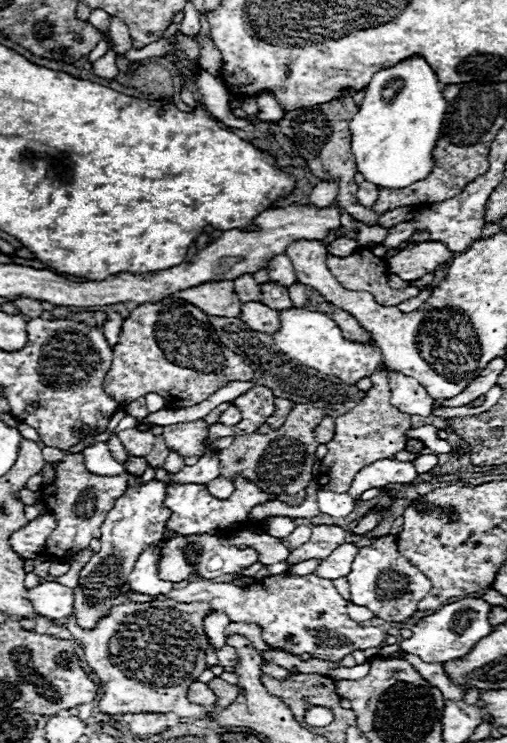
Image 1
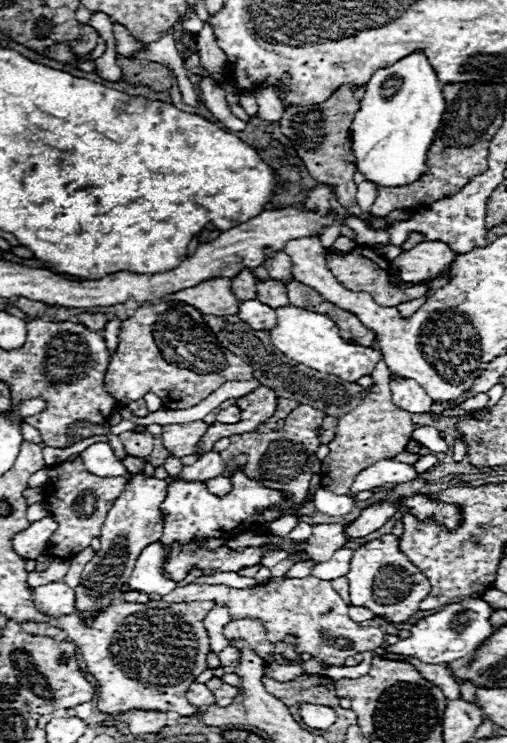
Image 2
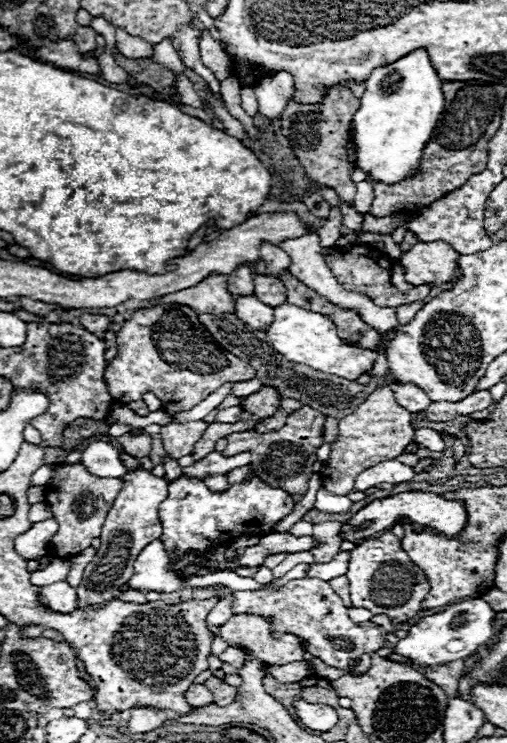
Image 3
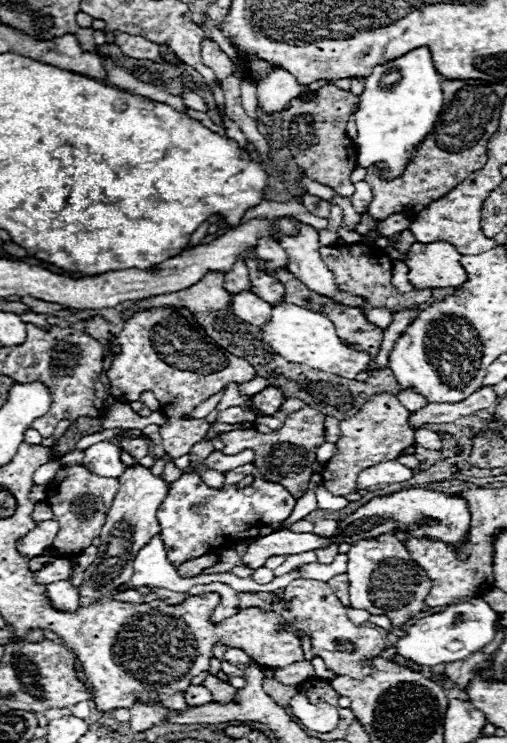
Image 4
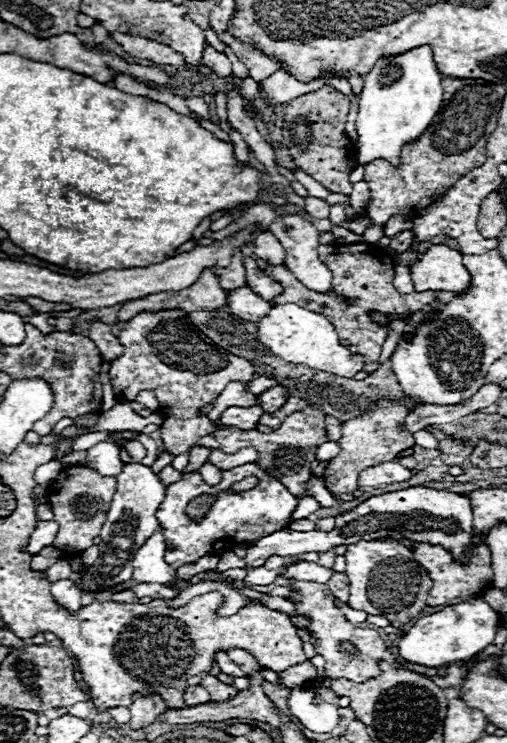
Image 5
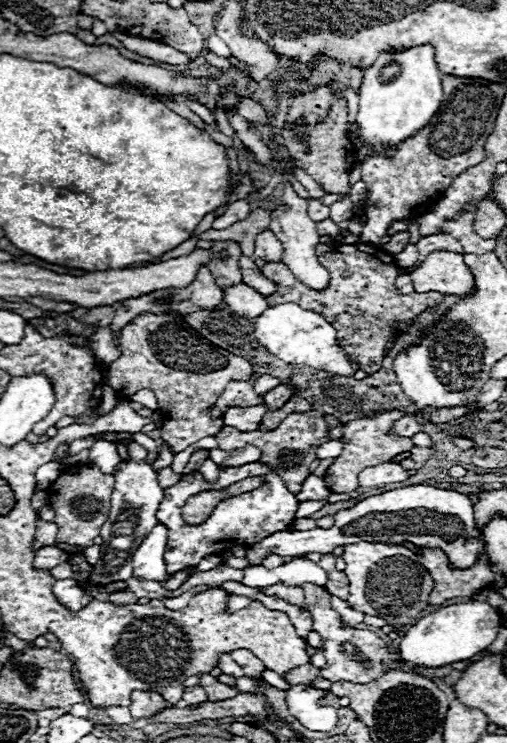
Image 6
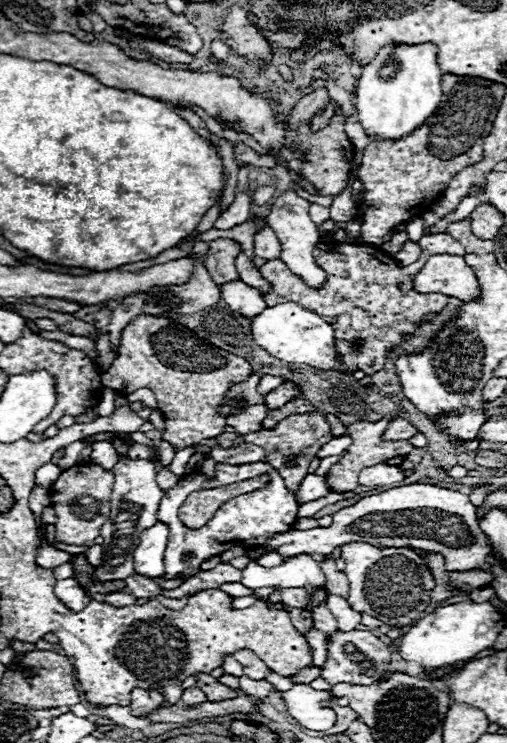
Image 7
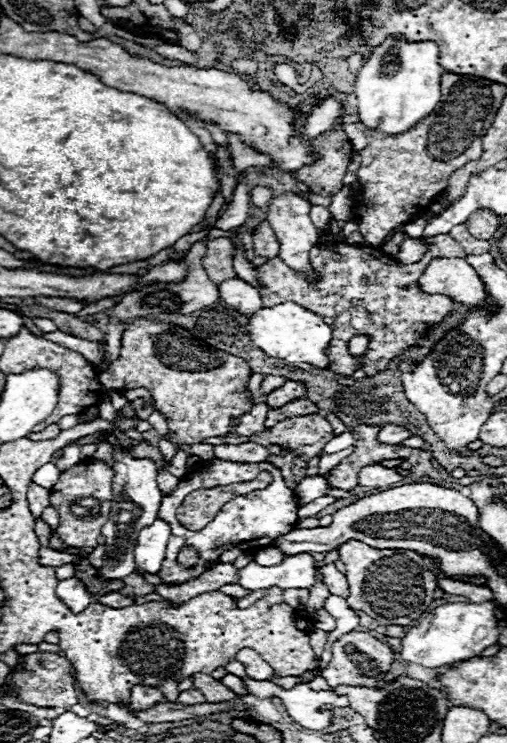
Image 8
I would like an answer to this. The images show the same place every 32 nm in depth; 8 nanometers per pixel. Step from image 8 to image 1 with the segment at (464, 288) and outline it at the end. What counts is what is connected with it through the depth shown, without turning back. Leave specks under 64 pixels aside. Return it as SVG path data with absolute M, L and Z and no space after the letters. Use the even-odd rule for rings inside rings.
M420 242L420 244L414 244L412 248L406 248L394 256L386 258L386 268L388 268L388 274L396 274L402 280L418 280L426 272L436 272L438 266L442 262L446 262L448 258L452 258L452 252L442 242Z

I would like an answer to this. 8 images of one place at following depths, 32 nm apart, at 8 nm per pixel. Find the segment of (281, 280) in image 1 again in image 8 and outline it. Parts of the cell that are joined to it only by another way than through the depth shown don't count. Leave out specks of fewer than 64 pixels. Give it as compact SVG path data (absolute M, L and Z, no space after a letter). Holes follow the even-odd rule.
M262 220L256 230L254 230L254 250L258 256L264 256L264 258L276 258L278 252L280 252L280 244L274 236L274 230L270 228L270 224L266 220Z

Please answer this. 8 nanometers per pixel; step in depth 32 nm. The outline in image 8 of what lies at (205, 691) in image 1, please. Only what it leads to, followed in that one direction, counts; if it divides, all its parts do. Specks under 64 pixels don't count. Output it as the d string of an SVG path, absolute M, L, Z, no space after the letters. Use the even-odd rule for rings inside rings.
M190 688L190 690L184 690L178 698L180 704L188 704L188 706L194 706L194 704L202 704L204 702L204 694L196 688Z

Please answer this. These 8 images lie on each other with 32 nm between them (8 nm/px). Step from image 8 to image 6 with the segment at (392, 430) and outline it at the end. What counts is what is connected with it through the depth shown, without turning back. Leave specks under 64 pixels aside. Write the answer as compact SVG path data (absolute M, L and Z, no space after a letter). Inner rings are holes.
M404 416L402 420L398 420L396 424L394 424L394 432L398 434L398 436L414 436L416 432L420 432L420 424L416 422L416 416Z

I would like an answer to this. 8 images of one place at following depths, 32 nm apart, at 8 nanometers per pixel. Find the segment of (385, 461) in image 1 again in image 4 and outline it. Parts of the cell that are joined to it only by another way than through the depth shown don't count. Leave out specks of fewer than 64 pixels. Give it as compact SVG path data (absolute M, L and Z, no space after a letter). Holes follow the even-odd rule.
M388 460L360 472L356 480L356 490L366 490L376 484L400 484L400 482L410 480L412 476L414 476L412 468L400 464L398 460Z

